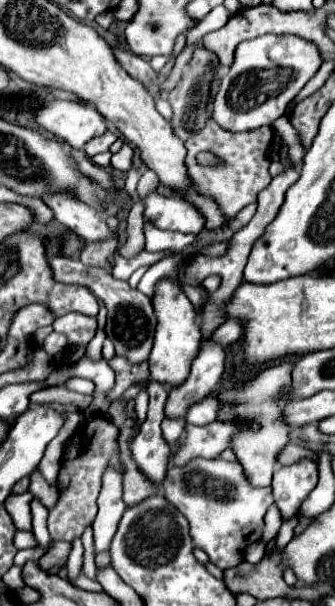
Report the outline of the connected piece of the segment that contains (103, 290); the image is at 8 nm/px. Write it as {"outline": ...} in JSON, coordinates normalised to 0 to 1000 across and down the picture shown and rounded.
{"outline":[[[164,422],[164,426],[146,429],[146,439],[152,439],[158,459],[170,465],[206,465],[206,469],[260,472],[296,495],[307,495],[307,502],[325,512],[313,548],[337,561],[343,581],[355,587],[373,587],[391,597],[427,597],[427,594],[445,591],[445,581],[451,581],[451,571],[457,571],[463,535],[469,535],[463,512],[457,512],[457,502],[451,502],[445,488],[421,485],[415,479],[391,479],[379,465],[337,459],[325,446],[313,446],[313,442],[266,442],[266,439],[242,436],[236,429],[218,429],[218,426]]]}

